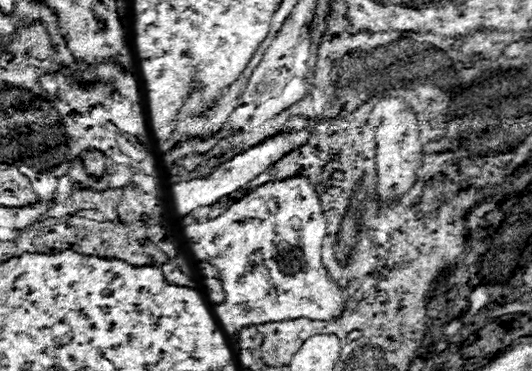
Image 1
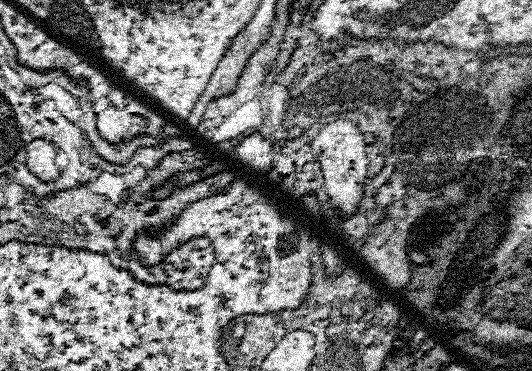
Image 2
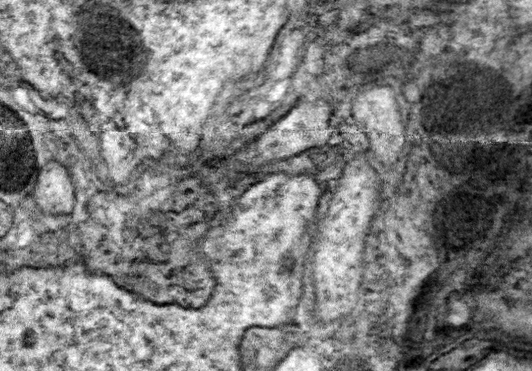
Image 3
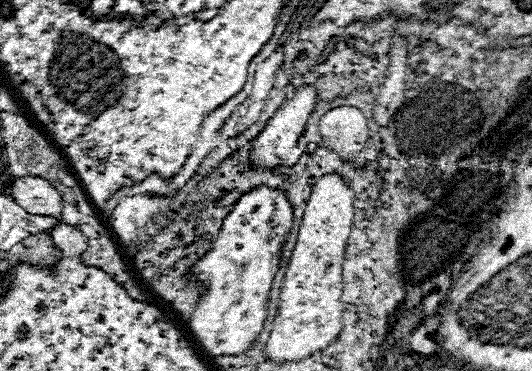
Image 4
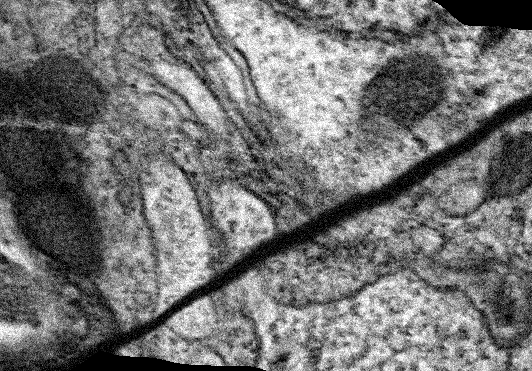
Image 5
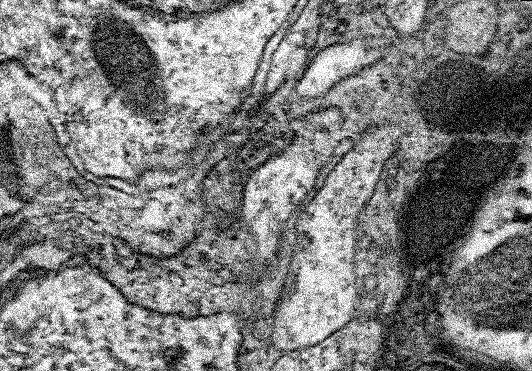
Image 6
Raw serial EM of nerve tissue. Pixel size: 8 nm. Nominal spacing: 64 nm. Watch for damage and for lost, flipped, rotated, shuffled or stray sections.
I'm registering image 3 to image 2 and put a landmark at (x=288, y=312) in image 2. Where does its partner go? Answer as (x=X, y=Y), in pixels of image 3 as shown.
(x=295, y=327)

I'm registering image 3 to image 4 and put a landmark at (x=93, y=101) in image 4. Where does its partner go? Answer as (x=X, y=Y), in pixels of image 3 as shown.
(x=125, y=81)

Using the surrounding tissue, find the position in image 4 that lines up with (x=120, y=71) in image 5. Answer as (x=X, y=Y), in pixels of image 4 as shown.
(x=378, y=89)

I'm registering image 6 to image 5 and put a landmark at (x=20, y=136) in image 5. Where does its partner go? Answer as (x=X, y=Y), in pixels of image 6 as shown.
(x=494, y=150)

